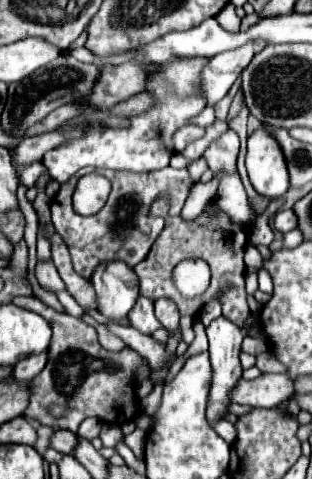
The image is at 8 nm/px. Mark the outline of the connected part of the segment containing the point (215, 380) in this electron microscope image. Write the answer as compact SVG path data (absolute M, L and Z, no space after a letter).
M224 316L216 318L208 328L206 328L208 340L210 340L210 362L212 362L212 386L210 386L210 394L208 394L208 406L206 406L206 418L208 422L218 422L224 416L230 414L230 394L234 392L234 388L238 386L238 380L242 378L242 364L240 364L240 344L242 338L246 336L242 328L238 328L236 324L232 324L230 320L226 320Z

